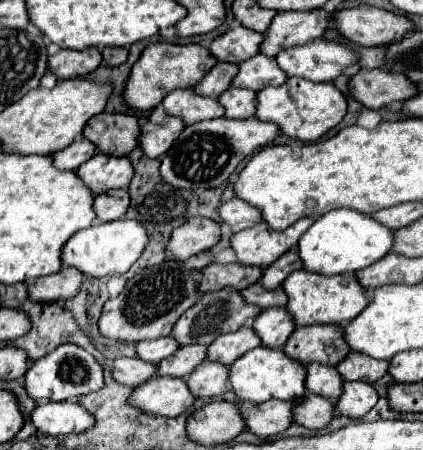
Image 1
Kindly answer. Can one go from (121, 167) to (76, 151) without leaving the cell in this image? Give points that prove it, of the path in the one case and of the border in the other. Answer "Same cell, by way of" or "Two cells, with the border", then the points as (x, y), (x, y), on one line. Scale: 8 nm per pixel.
Two cells, with the border (76, 171), (77, 168), (81, 166), (81, 164), (84, 164), (85, 162), (87, 162), (87, 160), (90, 160), (96, 153)

